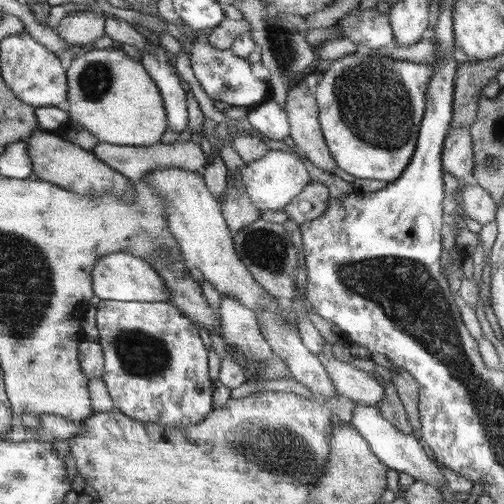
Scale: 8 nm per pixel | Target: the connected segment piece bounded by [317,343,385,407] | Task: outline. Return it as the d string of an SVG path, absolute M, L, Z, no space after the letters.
M326 344L317 357L332 379L338 394L351 399L358 405L378 404L384 400L384 387L381 379L358 369L351 363L337 360L331 349L331 344Z

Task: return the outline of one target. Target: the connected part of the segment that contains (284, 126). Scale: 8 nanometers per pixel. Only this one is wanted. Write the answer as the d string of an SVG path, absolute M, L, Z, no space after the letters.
M272 98L268 99L268 102L248 110L246 119L254 130L258 130L269 139L284 141L284 138L290 134L287 112Z

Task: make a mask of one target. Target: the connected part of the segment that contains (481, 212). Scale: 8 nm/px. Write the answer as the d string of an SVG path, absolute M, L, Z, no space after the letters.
M474 182L468 183L468 186L465 184L465 188L461 189L460 198L463 216L478 221L482 226L496 221L498 205L484 188Z

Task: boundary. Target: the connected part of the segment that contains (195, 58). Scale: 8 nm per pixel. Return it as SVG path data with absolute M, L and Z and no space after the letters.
M199 37L192 44L189 57L198 84L204 88L204 92L211 99L229 104L230 107L248 107L258 104L266 98L268 86L252 74L252 66L250 66L251 62L248 61L248 58L238 57L232 49L220 50L204 38Z

